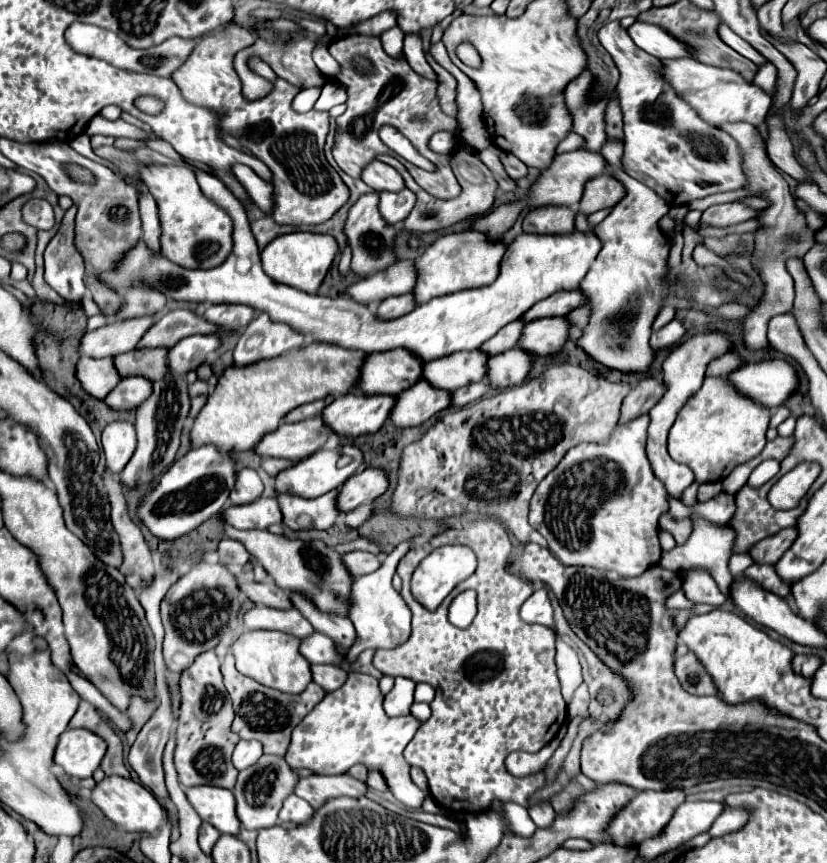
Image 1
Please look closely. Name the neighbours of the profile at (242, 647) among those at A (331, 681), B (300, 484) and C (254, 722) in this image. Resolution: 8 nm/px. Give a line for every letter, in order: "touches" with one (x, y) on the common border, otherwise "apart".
A: touches (311, 673)
B: apart
C: touches (265, 684)

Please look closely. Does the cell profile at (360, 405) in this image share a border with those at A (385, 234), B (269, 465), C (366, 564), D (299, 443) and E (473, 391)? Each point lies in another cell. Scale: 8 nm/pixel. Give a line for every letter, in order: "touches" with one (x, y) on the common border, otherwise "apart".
A: apart
B: apart
C: apart
D: touches (328, 425)
E: apart

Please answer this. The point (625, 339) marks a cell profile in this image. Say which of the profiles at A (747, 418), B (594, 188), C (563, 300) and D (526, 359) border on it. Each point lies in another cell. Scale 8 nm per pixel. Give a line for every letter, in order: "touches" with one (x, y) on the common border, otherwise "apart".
A: apart
B: touches (621, 183)
C: touches (583, 295)
D: apart

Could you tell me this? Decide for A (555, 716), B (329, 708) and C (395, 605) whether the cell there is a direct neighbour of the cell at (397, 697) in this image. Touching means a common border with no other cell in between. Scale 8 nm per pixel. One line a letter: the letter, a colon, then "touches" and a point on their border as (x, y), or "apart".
A: touches (405, 676)
B: touches (387, 714)
C: apart

